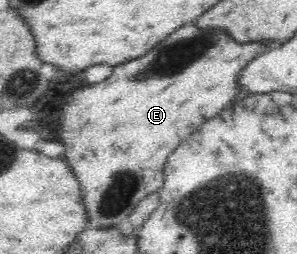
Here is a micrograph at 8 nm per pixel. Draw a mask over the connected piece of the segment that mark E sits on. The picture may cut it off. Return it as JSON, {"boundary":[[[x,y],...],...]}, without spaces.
{"boundary":[[[194,22],[184,24],[172,36],[162,40],[154,50],[138,60],[130,60],[114,67],[114,74],[94,86],[74,92],[72,100],[64,106],[56,137],[68,148],[66,160],[70,162],[88,210],[88,226],[120,226],[143,199],[157,194],[165,181],[166,158],[182,144],[186,136],[199,130],[206,120],[218,116],[234,102],[241,92],[238,83],[246,65],[266,51],[268,42],[237,43],[220,29],[204,30]]]}

